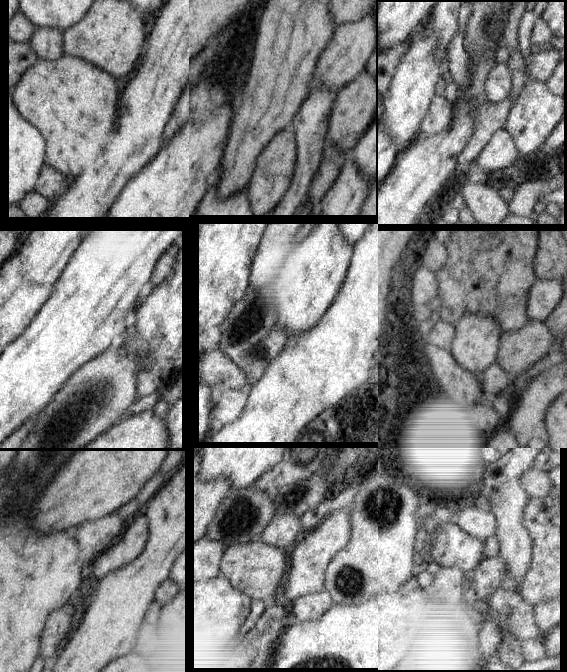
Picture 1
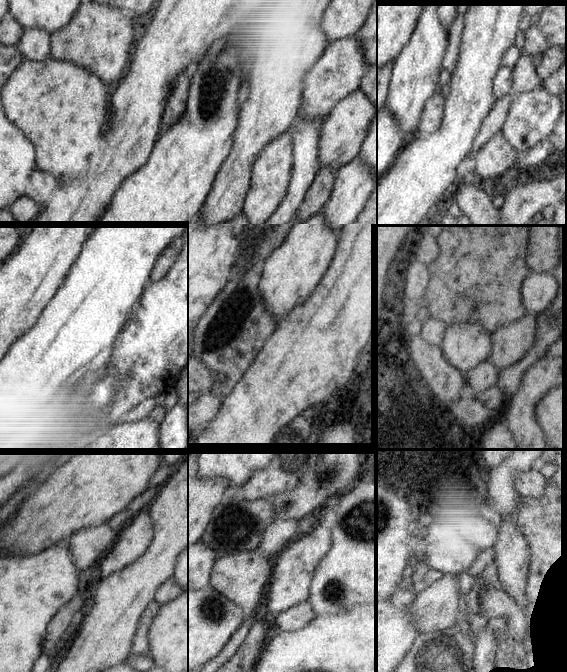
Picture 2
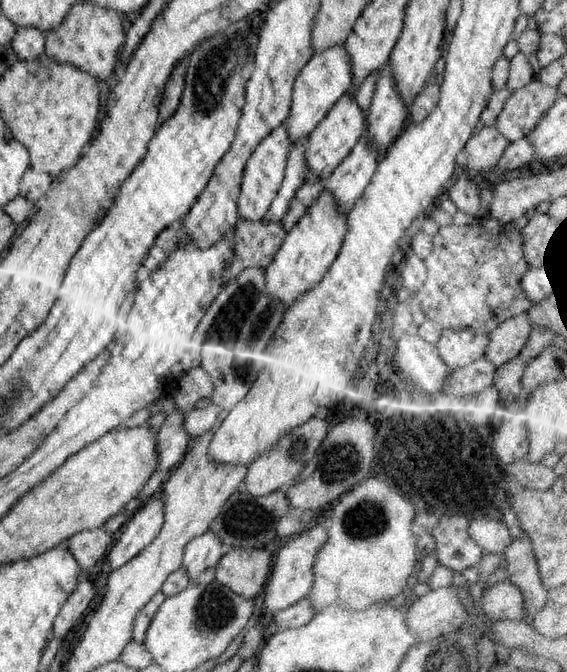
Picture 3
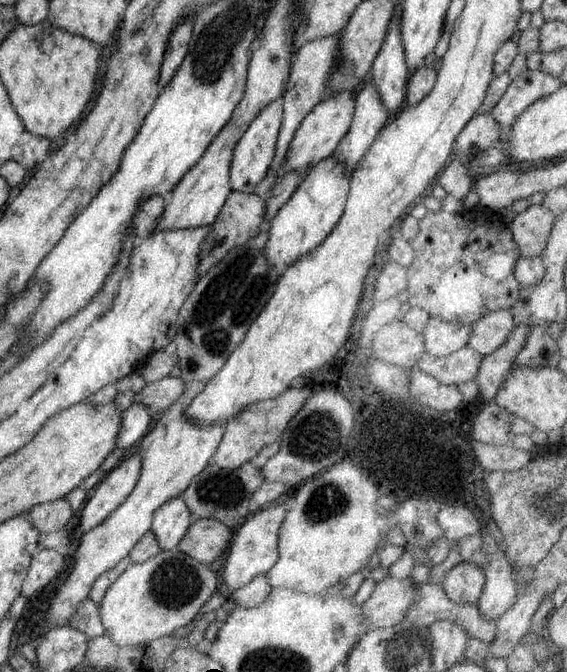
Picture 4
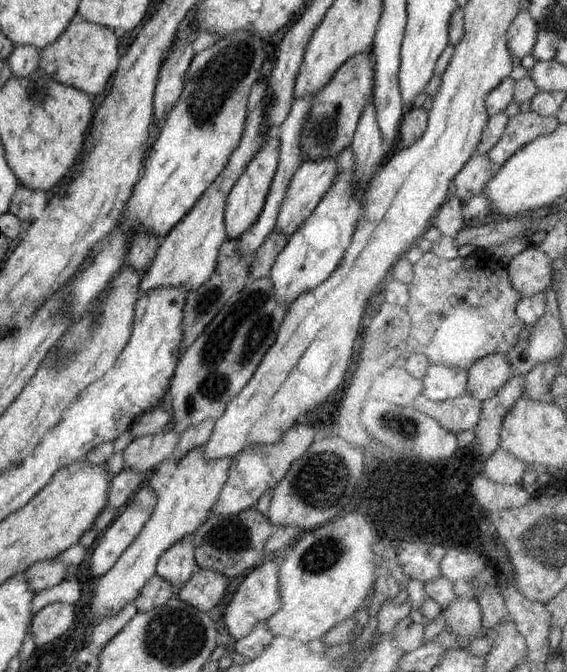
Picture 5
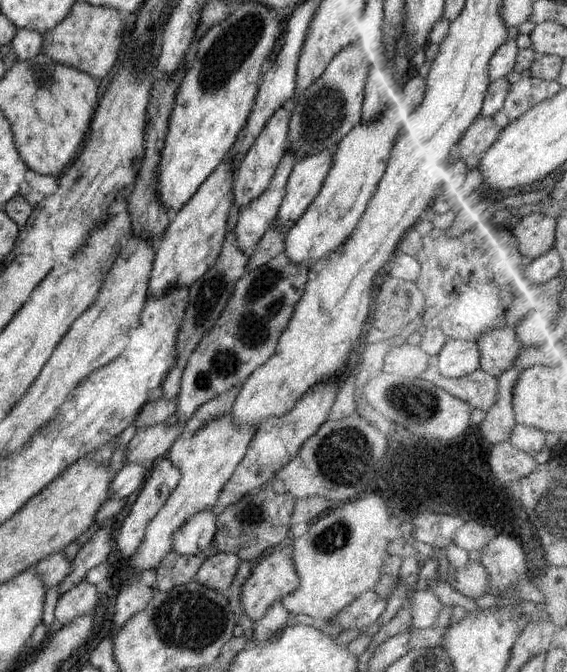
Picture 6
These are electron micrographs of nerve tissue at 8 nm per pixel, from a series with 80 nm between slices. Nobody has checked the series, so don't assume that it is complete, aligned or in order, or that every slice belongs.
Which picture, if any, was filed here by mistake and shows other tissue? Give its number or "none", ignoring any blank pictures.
none

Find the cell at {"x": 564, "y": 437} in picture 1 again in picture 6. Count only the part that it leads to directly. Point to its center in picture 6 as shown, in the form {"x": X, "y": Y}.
{"x": 546, "y": 398}

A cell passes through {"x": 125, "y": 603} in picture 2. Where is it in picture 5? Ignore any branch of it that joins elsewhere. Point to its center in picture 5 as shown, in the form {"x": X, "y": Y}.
{"x": 185, "y": 493}

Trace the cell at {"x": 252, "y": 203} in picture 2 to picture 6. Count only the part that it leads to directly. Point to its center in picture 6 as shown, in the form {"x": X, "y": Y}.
{"x": 254, "y": 173}

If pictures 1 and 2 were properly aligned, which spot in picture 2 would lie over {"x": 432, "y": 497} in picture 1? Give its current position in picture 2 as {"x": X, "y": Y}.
{"x": 432, "y": 502}

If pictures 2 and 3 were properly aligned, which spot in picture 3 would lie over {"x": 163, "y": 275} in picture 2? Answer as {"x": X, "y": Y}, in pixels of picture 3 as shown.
{"x": 160, "y": 270}

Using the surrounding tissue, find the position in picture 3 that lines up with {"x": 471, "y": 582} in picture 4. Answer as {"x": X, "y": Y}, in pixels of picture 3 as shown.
{"x": 504, "y": 596}

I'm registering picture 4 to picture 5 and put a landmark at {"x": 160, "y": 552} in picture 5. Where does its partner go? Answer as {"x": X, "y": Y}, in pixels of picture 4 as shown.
{"x": 154, "y": 501}

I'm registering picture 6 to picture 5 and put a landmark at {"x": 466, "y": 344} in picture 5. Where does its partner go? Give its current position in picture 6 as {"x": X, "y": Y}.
{"x": 481, "y": 317}

